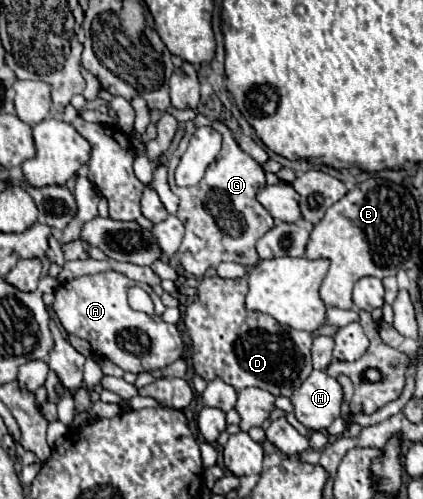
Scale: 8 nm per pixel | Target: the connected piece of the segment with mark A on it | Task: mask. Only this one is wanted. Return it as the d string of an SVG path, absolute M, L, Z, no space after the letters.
M99 272L91 276L79 276L63 282L55 292L53 310L61 320L65 332L77 334L91 344L91 350L99 356L109 358L127 372L151 372L161 370L181 358L183 338L177 326L155 322L145 312L137 312L127 304L127 290L135 286L119 272Z

